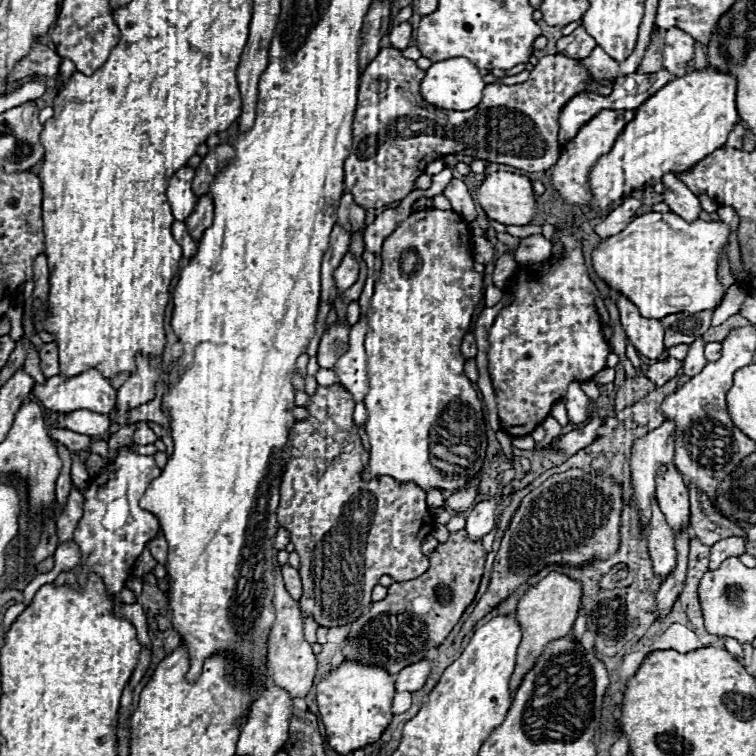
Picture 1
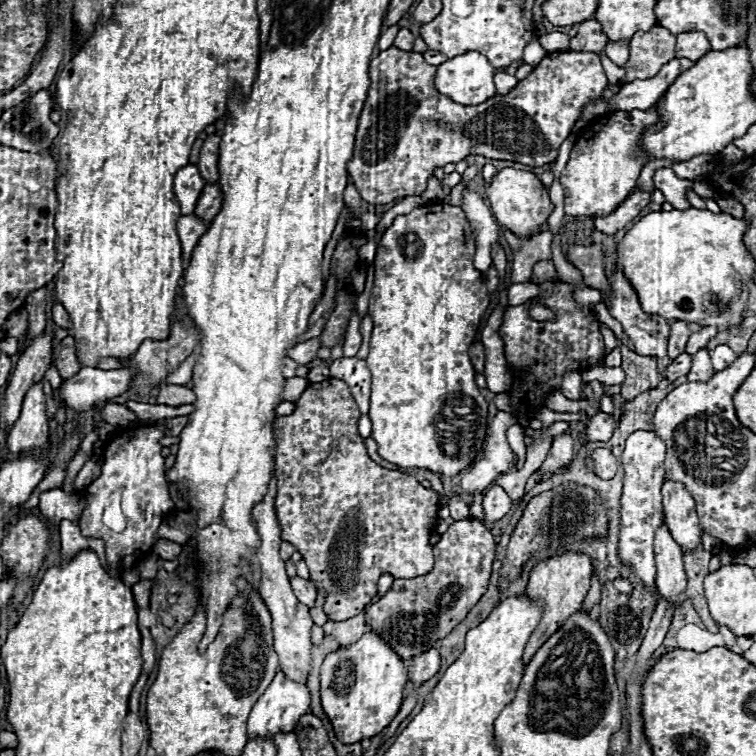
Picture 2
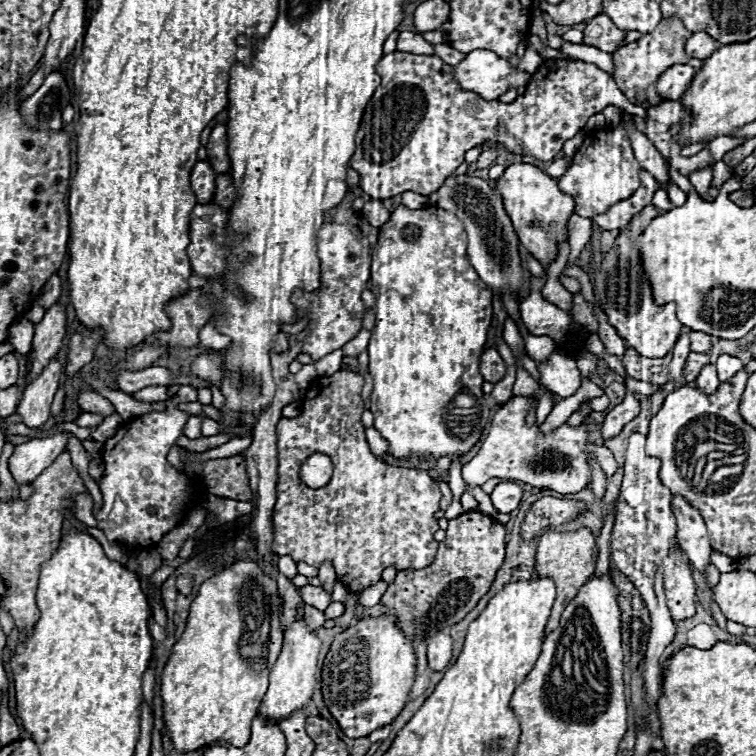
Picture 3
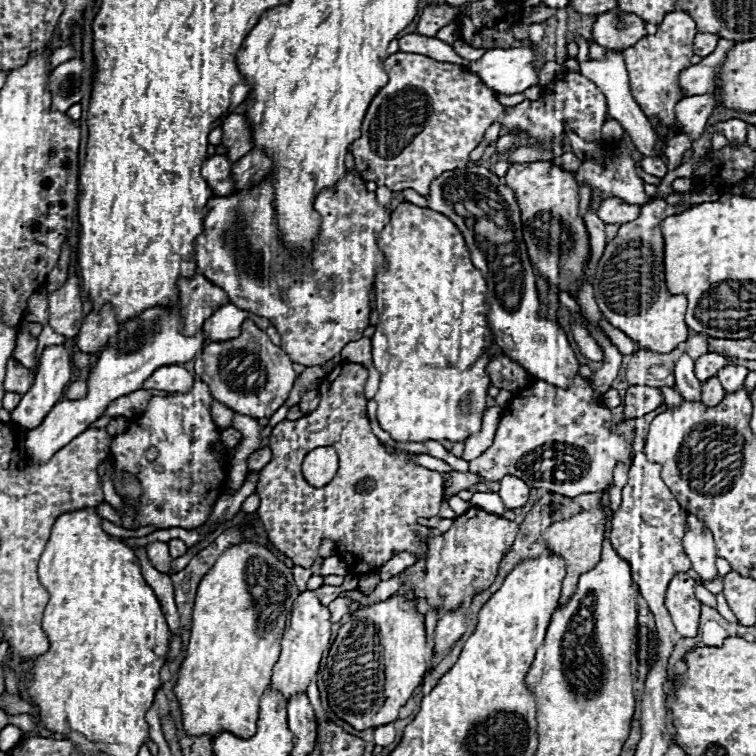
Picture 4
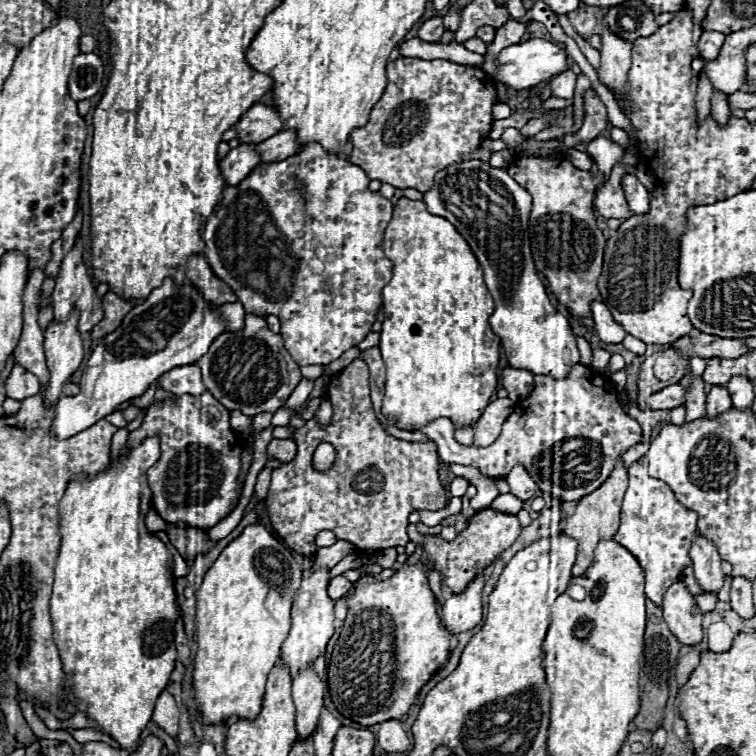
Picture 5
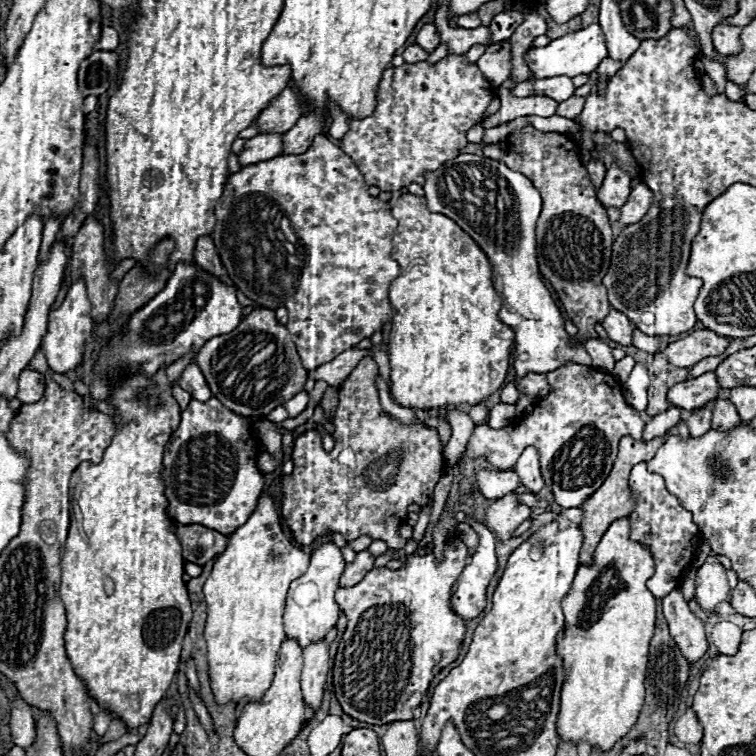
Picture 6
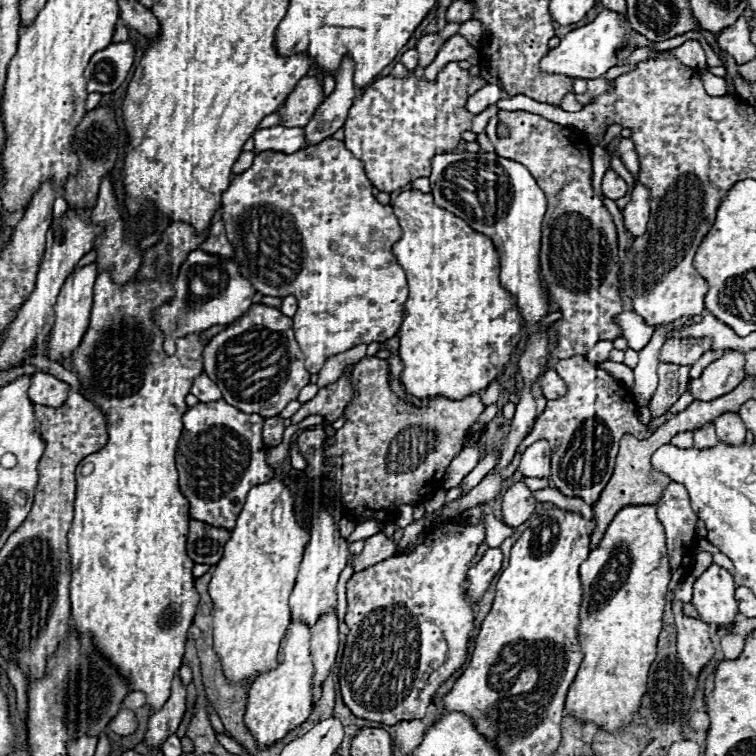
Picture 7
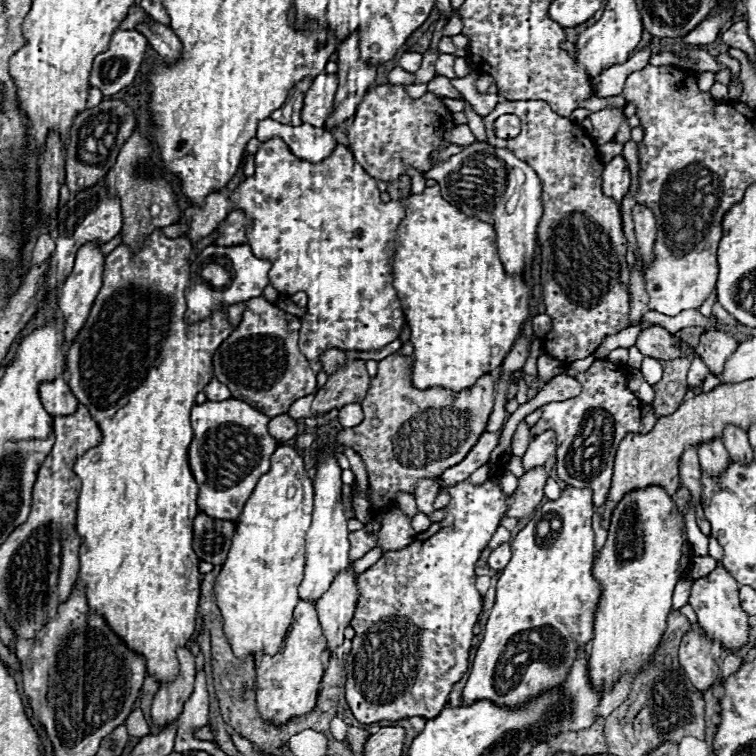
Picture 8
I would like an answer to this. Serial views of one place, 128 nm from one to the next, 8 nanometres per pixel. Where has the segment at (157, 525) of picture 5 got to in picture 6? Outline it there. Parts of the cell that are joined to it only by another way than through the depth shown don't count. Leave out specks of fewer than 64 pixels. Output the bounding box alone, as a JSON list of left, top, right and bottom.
[172,524,226,566]

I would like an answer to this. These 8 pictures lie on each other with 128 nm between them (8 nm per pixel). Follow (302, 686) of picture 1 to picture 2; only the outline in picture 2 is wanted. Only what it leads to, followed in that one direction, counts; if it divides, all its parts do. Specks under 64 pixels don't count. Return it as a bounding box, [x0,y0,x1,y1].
[252,478,314,684]

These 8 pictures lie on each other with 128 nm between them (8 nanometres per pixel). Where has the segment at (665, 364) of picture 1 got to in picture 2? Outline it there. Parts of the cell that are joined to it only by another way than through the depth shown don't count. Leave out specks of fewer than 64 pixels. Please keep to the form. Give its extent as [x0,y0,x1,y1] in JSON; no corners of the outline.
[664,354,692,380]

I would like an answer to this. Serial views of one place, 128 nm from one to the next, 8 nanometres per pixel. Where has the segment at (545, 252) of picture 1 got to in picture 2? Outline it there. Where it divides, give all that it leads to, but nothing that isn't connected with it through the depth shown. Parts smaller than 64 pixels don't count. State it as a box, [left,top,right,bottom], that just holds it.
[532,260,558,282]

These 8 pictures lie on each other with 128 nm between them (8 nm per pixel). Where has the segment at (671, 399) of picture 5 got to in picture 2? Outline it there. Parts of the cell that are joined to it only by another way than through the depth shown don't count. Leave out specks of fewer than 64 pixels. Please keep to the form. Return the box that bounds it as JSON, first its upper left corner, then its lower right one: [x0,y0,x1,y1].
[580,412,618,444]

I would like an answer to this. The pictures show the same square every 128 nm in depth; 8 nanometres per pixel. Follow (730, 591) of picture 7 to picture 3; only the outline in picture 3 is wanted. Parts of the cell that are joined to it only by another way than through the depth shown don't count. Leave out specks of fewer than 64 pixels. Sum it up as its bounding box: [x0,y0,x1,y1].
[672,494,710,572]

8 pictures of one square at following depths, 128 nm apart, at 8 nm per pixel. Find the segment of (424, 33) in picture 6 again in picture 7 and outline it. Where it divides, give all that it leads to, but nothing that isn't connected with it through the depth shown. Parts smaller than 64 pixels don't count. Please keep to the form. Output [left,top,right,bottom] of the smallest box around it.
[416,32,442,68]

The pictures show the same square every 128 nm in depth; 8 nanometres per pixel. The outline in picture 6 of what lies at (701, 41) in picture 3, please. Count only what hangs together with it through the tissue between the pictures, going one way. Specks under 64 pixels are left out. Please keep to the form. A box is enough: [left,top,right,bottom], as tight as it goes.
[712,26,740,56]

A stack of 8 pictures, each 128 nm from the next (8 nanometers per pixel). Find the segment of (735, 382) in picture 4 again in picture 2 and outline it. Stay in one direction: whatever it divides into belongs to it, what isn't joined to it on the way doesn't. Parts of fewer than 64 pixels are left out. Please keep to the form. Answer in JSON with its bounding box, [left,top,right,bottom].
[710,344,736,370]

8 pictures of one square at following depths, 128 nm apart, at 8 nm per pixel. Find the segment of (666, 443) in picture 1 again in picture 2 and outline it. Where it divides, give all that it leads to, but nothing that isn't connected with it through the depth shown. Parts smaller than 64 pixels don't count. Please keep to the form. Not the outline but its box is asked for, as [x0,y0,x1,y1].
[620,430,666,588]

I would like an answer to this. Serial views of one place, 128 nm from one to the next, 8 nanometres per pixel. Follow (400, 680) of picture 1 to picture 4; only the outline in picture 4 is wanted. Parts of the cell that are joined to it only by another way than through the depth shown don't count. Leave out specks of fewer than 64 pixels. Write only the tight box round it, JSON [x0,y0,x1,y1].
[434,608,466,656]

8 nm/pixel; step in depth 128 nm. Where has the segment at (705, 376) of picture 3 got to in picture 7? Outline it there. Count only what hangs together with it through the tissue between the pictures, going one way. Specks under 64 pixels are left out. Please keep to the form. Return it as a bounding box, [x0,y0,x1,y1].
[714,412,746,444]

